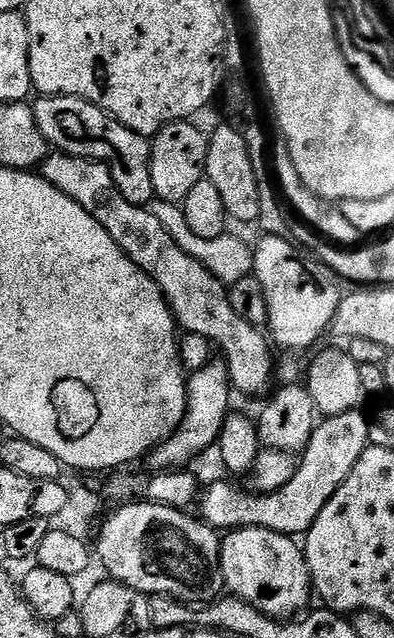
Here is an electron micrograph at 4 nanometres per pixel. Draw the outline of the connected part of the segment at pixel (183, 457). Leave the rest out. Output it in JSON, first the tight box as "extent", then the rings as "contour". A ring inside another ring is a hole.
{"extent":[149,360,233,470],"contour":[[[223,360],[206,362],[201,369],[194,371],[186,379],[187,384],[187,411],[181,424],[166,440],[159,443],[149,455],[151,470],[173,470],[186,467],[187,462],[194,460],[198,454],[203,454],[207,449],[214,447],[219,441],[219,433],[225,424],[228,414],[232,413],[231,394],[233,387],[231,377],[227,375],[227,364]]]}

